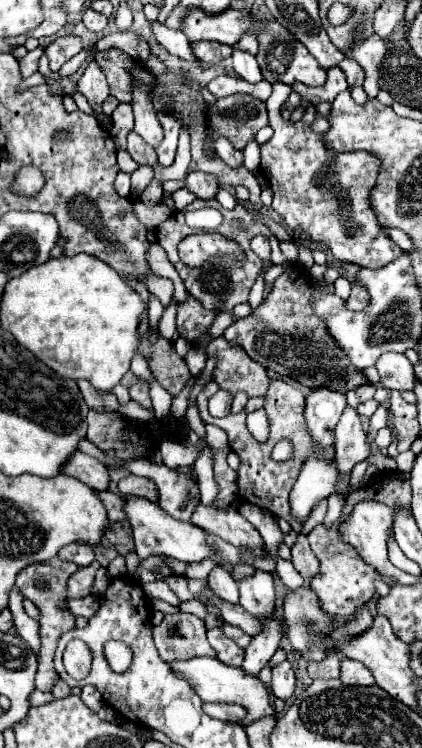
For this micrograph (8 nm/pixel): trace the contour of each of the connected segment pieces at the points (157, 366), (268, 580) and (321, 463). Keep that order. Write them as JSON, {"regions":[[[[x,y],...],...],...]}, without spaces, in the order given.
{"regions":[[[[148,330],[142,336],[140,354],[142,354],[142,358],[148,360],[148,366],[150,366],[152,374],[156,376],[156,380],[172,396],[176,396],[192,376],[192,374],[188,374],[188,366],[186,366],[184,358],[180,358],[178,352],[174,350],[174,344],[166,338],[162,338],[160,334],[158,334],[156,342],[152,342],[150,330]]],[[[258,570],[252,578],[238,582],[240,586],[240,606],[252,616],[270,618],[274,612],[274,580],[272,574]]],[[[310,460],[302,466],[302,472],[292,488],[290,504],[292,514],[298,520],[306,520],[310,510],[326,496],[334,492],[334,484],[338,480],[338,470],[334,462],[326,460]]]]}

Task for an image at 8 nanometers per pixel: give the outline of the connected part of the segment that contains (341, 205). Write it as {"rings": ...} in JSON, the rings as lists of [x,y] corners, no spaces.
{"rings":[[[308,104],[304,116],[298,122],[270,120],[270,126],[274,128],[274,136],[270,142],[262,146],[262,168],[260,170],[273,191],[271,207],[284,218],[290,230],[300,226],[306,234],[310,234],[312,240],[326,244],[332,250],[336,260],[344,264],[356,264],[362,268],[380,268],[402,254],[402,250],[388,238],[388,234],[378,224],[376,214],[372,212],[372,206],[368,206],[368,196],[376,184],[380,162],[370,152],[334,154],[324,144],[324,136],[312,130],[312,122],[316,114],[318,114],[316,106]]]}

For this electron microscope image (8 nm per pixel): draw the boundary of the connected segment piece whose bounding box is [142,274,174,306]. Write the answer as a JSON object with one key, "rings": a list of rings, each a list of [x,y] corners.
{"rings":[[[152,274],[152,276],[144,276],[142,280],[148,286],[148,290],[160,298],[162,306],[170,304],[170,300],[174,296],[174,284],[168,278],[160,278],[160,276]]]}

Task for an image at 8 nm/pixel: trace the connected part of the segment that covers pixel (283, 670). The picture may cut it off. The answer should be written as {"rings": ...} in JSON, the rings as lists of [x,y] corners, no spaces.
{"rings":[[[284,660],[276,668],[272,668],[272,688],[276,698],[280,700],[290,700],[296,690],[296,676],[292,670],[292,664]]]}

